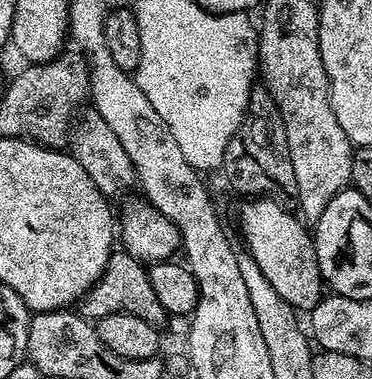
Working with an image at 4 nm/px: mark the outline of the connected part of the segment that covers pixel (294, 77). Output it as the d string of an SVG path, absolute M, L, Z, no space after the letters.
M261 18L257 37L257 70L261 82L263 78L262 85L273 96L281 112L289 140L293 176L297 176L298 213L308 223L314 224L319 221L321 212L325 212L329 200L333 200L337 192L348 189L355 159L353 143L349 136L345 136L345 128L337 124L319 42L293 42L287 36L281 36L279 26L273 26L271 18Z

